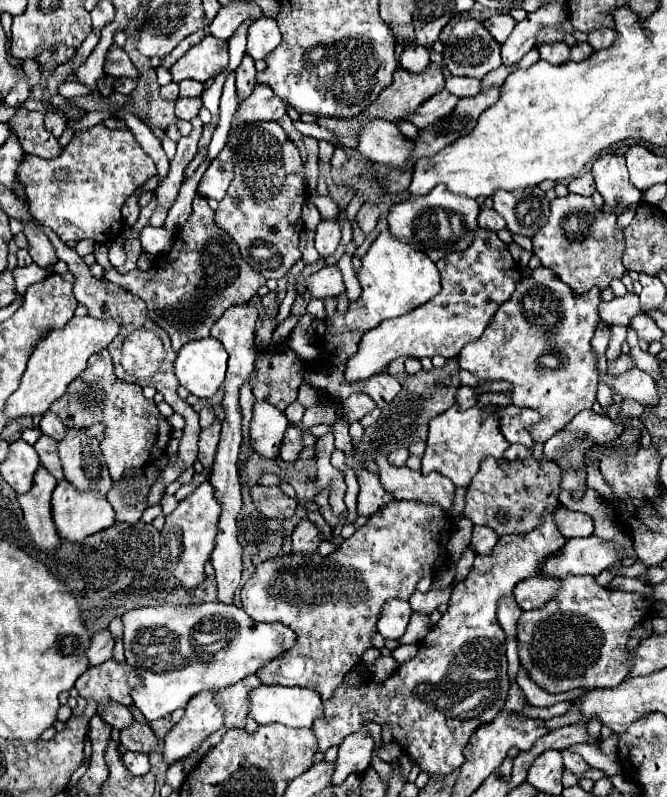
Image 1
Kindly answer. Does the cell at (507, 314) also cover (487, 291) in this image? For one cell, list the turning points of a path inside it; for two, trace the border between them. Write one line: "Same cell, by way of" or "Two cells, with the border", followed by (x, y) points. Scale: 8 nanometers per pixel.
Two cells, with the border (476, 339), (479, 339), (482, 333), (485, 333), (484, 329), (490, 324), (500, 305), (503, 305), (512, 298), (516, 285), (521, 279)

